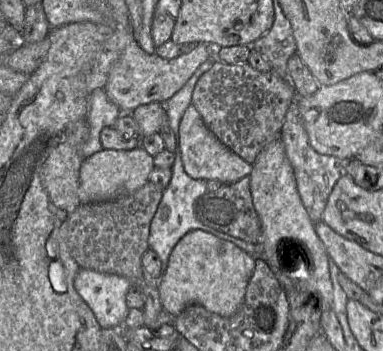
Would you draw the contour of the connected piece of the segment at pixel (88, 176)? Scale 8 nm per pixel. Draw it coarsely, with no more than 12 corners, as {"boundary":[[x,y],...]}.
{"boundary":[[141,145],[102,149],[79,171],[80,203],[135,192],[155,167]]}

